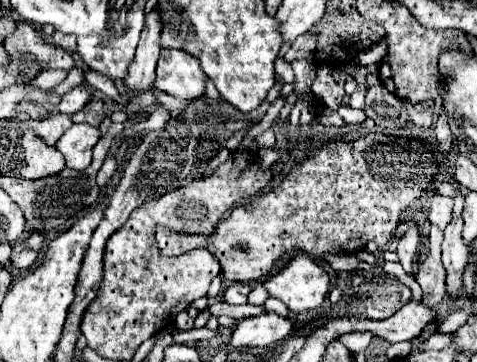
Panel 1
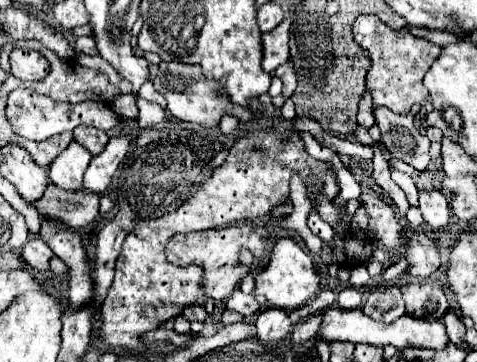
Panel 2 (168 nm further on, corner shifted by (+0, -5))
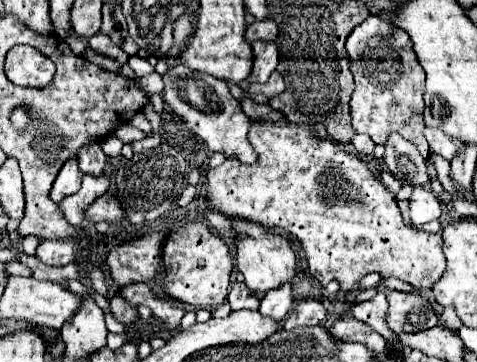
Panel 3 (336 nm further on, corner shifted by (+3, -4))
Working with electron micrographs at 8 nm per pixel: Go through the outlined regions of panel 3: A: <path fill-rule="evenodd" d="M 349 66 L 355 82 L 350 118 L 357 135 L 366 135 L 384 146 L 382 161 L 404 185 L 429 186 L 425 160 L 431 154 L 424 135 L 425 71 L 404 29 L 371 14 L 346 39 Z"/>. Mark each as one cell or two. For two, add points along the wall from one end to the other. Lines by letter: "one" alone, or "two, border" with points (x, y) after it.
A: two, border (384, 145), (386, 138), (391, 133), (399, 133), (425, 158)

